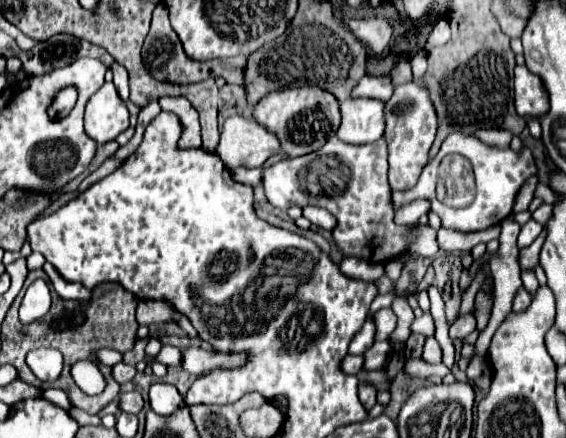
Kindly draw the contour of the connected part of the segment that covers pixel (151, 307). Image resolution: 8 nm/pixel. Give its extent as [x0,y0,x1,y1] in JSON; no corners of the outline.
[137,301,197,337]

